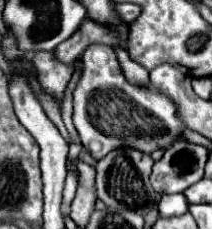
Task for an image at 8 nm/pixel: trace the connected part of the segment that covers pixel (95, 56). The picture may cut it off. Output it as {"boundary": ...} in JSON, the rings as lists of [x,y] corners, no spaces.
{"boundary":[[[89,45],[83,53],[83,73],[75,87],[75,111],[73,123],[79,137],[97,161],[101,155],[115,147],[135,147],[139,151],[151,153],[159,147],[169,145],[183,131],[183,123],[175,115],[175,105],[163,93],[153,89],[135,87],[127,83],[117,63],[117,57],[109,45]]]}

